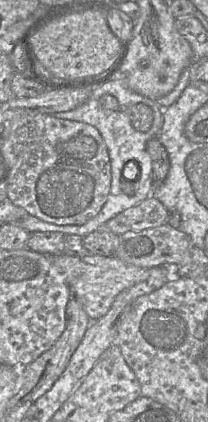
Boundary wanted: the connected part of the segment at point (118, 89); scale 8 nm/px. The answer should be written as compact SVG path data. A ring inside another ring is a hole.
M119 77L102 85L93 86L90 98L74 110L51 115L59 119L82 122L95 127L108 149L112 175L108 200L98 215L83 225L59 225L56 232L85 237L98 230L100 226L105 225L118 214L138 205L151 196L154 189L152 160L146 145L150 139L158 137L163 126L163 108L155 100L131 90ZM105 95L111 95L117 99L117 110L102 108L100 98Z

